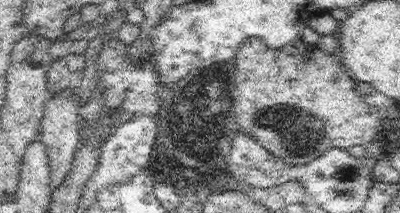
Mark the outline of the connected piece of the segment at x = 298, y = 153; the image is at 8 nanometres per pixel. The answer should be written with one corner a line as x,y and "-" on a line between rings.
301,36
277,49
268,47
268,44
266,44
266,41
263,39
250,38
244,40
244,43
240,45
235,59
230,64
230,68
234,72
232,76
233,108
235,109
235,120
237,121
237,125
239,125
241,130
247,133
248,136
253,136
258,142
262,143
276,157
287,159
290,163
312,161
320,157
330,148
346,150
350,149
350,147
354,147
354,145
363,145
369,141
377,140
378,136
382,133
384,123
380,120
378,111
366,105
365,97
356,94
357,83
354,82
353,79
350,79
343,61
340,59
339,52
324,53
322,50
324,49
321,47
315,47
315,45
306,43

